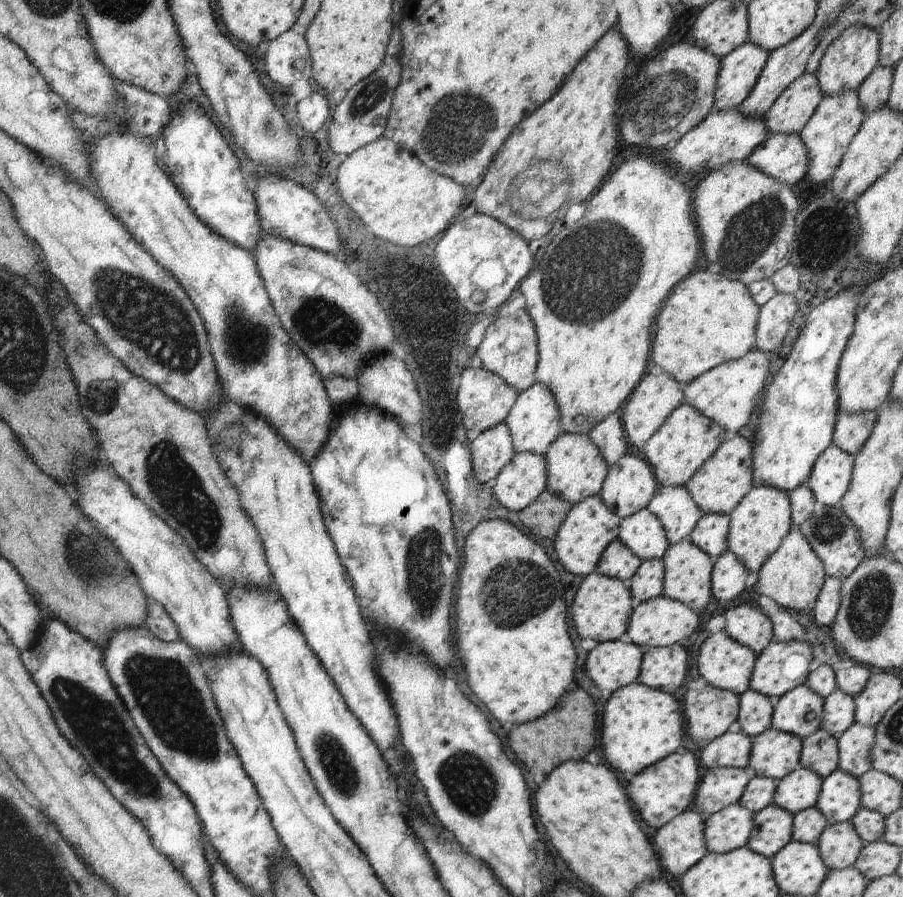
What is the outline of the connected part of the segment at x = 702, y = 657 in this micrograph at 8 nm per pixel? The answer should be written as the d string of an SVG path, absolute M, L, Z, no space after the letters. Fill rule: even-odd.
M724 630L712 634L701 645L698 656L698 672L701 680L706 680L712 686L731 690L741 695L749 689L750 677L758 654L751 648L730 638Z

